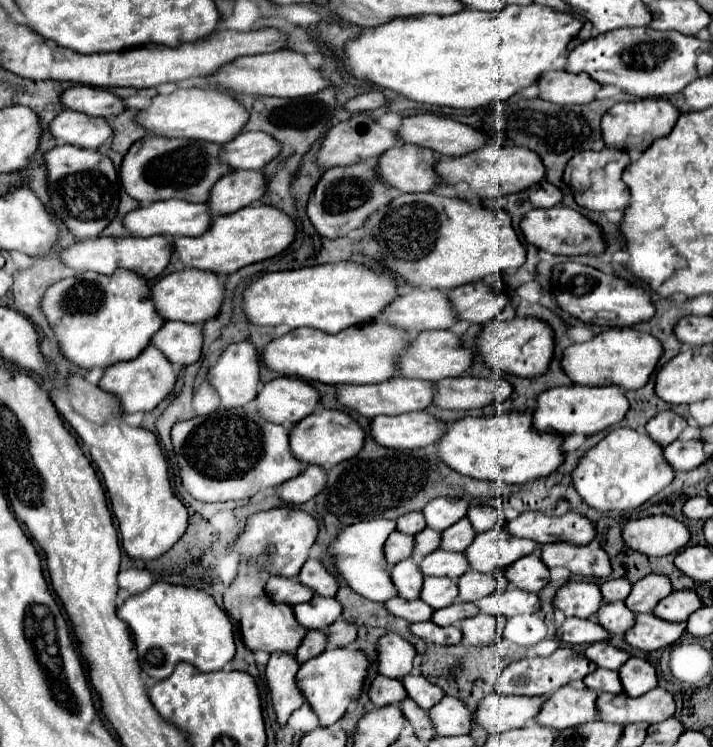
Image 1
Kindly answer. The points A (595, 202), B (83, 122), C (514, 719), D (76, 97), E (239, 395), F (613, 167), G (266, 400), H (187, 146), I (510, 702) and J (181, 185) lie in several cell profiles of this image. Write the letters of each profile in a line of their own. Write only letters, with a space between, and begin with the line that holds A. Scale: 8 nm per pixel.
A F
B
C I
D
E
G
H J

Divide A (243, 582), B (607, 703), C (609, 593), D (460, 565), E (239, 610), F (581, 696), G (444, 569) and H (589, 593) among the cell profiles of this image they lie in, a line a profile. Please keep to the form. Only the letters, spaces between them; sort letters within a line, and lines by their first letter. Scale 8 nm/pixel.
A E
B
C
D G
F
H

